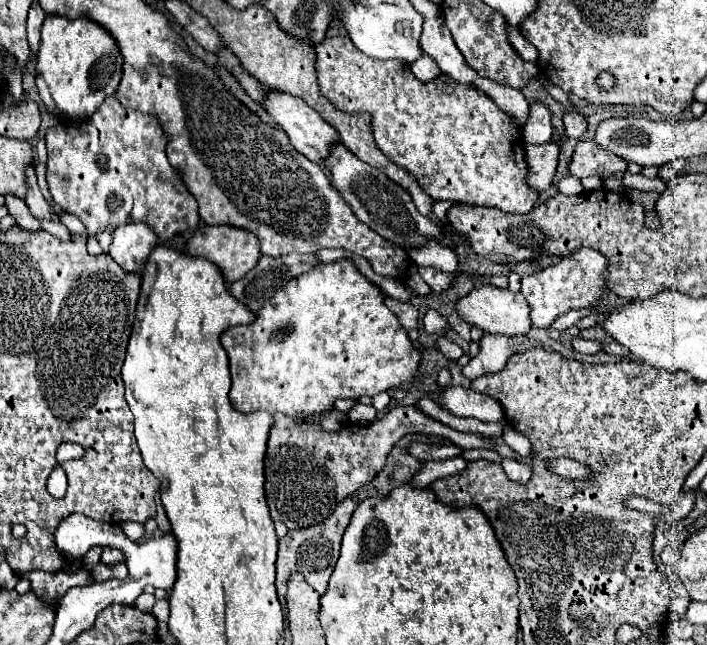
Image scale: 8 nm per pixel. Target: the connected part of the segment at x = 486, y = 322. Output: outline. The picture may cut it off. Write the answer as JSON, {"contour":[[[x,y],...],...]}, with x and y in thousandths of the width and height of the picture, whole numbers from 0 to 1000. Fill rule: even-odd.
{"contour":[[[697,442],[672,445],[666,454],[661,454],[644,470],[644,482],[663,504],[678,507],[686,516],[697,516],[697,519],[728,522],[728,519],[745,519],[745,513],[751,510],[748,473],[743,460],[737,460],[737,454],[723,454],[720,448],[706,448]]]}

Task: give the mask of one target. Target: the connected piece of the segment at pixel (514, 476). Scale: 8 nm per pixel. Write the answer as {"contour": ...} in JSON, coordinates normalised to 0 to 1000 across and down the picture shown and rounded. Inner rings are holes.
{"contour":[[[711,712],[709,724],[714,727],[717,740],[720,740],[723,746],[731,746],[731,749],[745,749],[745,746],[751,743],[751,736],[754,736],[754,730],[751,730],[751,721],[745,721],[743,715]]]}

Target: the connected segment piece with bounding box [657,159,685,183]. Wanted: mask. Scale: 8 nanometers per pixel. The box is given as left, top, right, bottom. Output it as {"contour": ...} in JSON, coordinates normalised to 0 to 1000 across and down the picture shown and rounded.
{"contour":[[[958,247],[958,250],[952,250],[952,253],[935,256],[929,274],[932,274],[938,284],[946,284],[946,281],[955,278],[955,271],[958,271],[960,265],[966,265],[966,259],[969,259],[969,250],[966,250],[966,247]]]}

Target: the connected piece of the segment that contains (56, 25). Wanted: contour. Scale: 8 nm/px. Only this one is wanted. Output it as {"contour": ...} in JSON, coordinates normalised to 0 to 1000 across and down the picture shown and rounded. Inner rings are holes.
{"contour":[[[66,23],[58,42],[58,73],[50,104],[50,132],[61,157],[61,169],[83,184],[129,181],[151,147],[165,141],[171,126],[174,88],[160,57],[126,29],[98,33],[92,26]]]}

